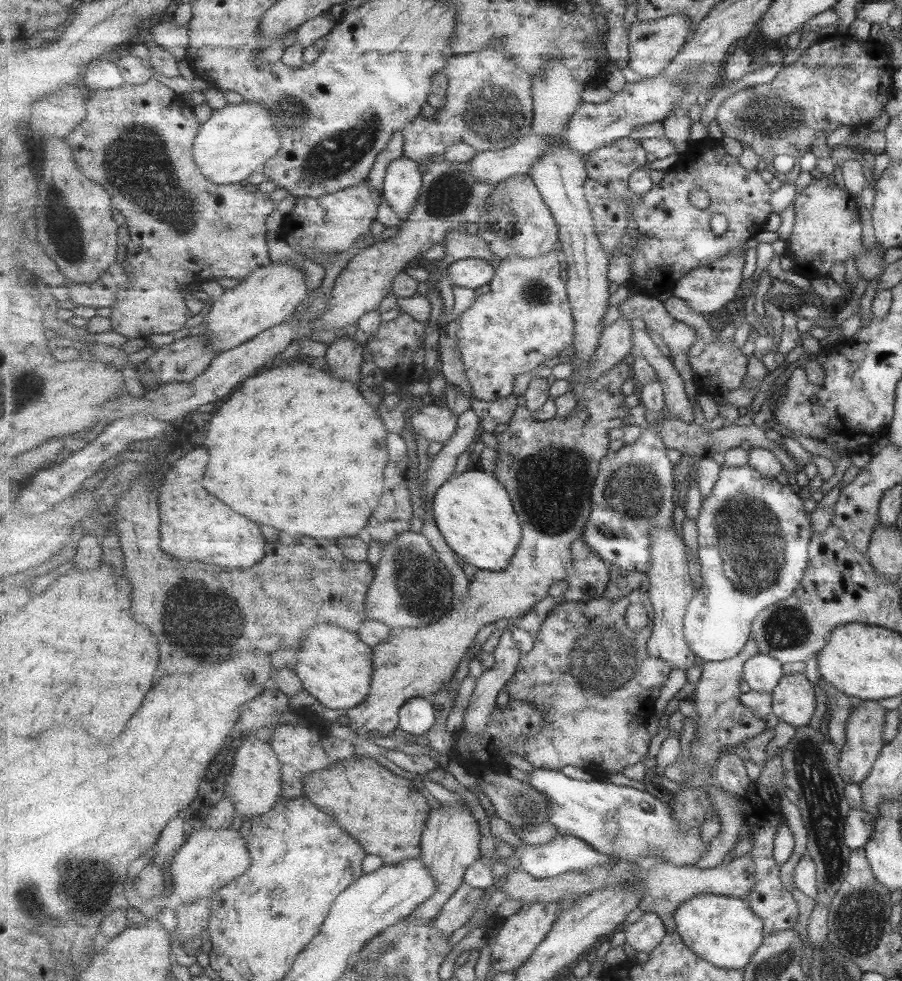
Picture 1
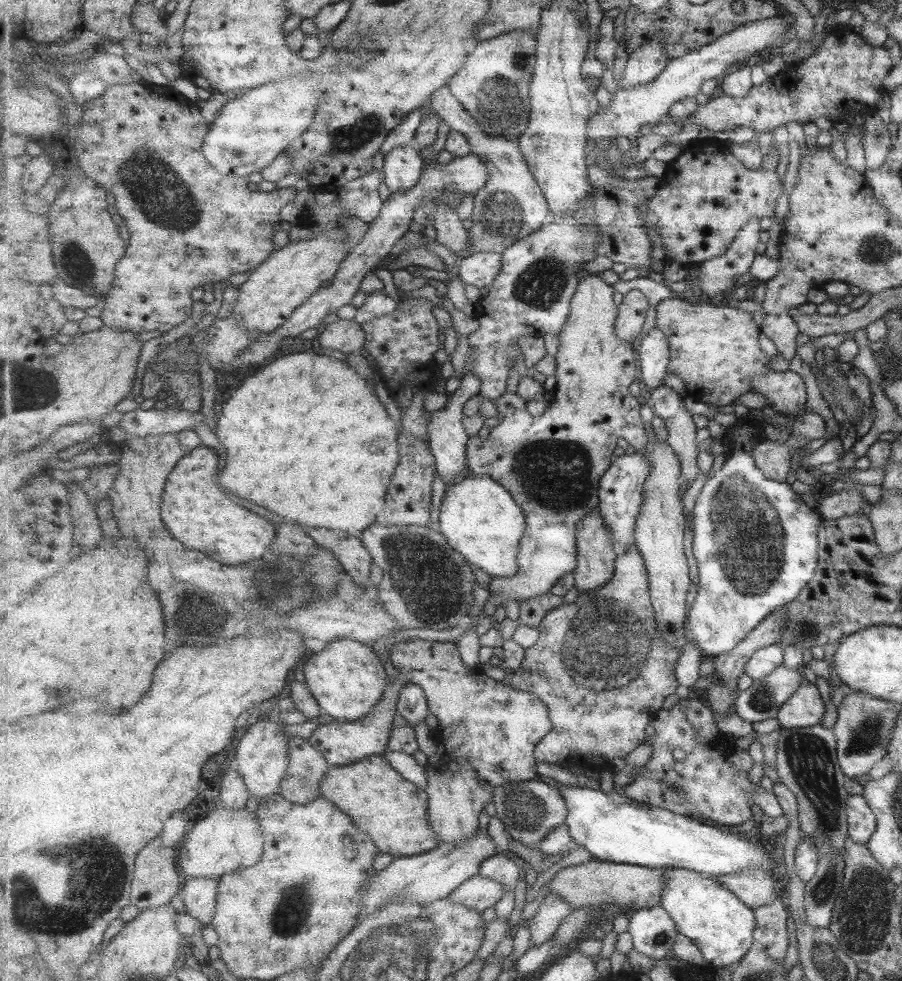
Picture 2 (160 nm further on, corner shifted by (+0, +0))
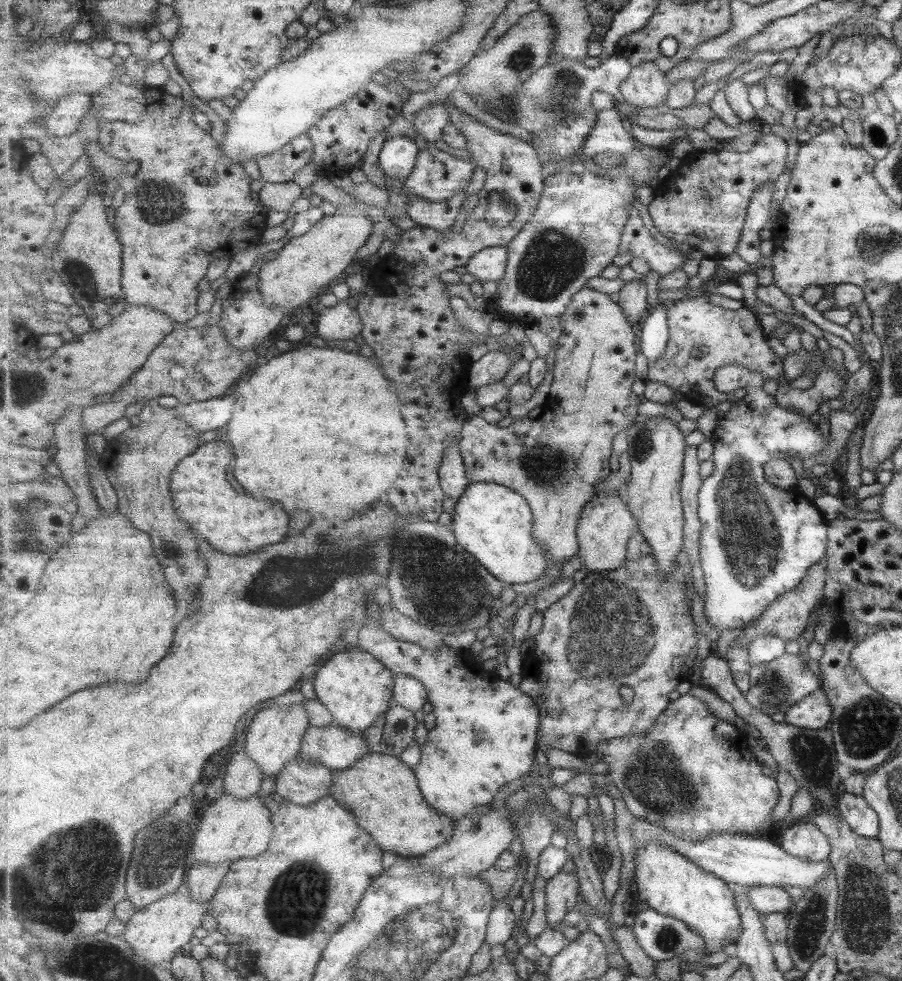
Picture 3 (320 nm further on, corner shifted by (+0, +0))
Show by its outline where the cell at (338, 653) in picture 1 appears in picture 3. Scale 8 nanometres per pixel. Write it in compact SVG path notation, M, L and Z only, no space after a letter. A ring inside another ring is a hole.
M357 647L338 650L325 664L312 673L317 698L331 711L336 724L351 732L369 730L381 716L385 715L395 697L396 678L378 657Z

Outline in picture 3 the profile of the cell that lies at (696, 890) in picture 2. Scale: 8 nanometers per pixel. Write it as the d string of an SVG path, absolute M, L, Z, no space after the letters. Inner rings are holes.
M649 841L644 847L636 850L636 892L642 901L665 916L675 917L686 922L693 932L698 932L706 940L706 948L733 953L733 946L742 931L742 913L739 912L736 893L726 880L715 873L707 872L684 854L672 849L665 843Z

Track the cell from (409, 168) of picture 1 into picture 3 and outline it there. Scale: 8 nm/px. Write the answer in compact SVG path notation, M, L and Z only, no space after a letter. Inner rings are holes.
M396 136L384 142L380 154L380 164L387 176L403 180L409 178L417 166L419 146L407 136Z

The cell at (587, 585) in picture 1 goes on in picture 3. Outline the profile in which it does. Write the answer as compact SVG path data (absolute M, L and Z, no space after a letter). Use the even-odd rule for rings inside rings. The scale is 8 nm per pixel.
M619 491L604 497L595 496L583 510L578 529L579 555L584 560L583 566L589 570L589 574L613 572L622 568L626 562L630 541L637 530L638 521Z

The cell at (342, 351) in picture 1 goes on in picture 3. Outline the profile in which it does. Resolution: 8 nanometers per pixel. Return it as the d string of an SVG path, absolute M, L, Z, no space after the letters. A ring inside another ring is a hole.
M339 300L332 307L320 307L317 335L323 340L360 340L362 317L349 300Z

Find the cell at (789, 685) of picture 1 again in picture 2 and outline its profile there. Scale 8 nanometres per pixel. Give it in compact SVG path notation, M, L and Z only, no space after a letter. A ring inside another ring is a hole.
M804 679L801 688L781 707L778 722L783 728L819 725L823 716L823 702L817 688Z

